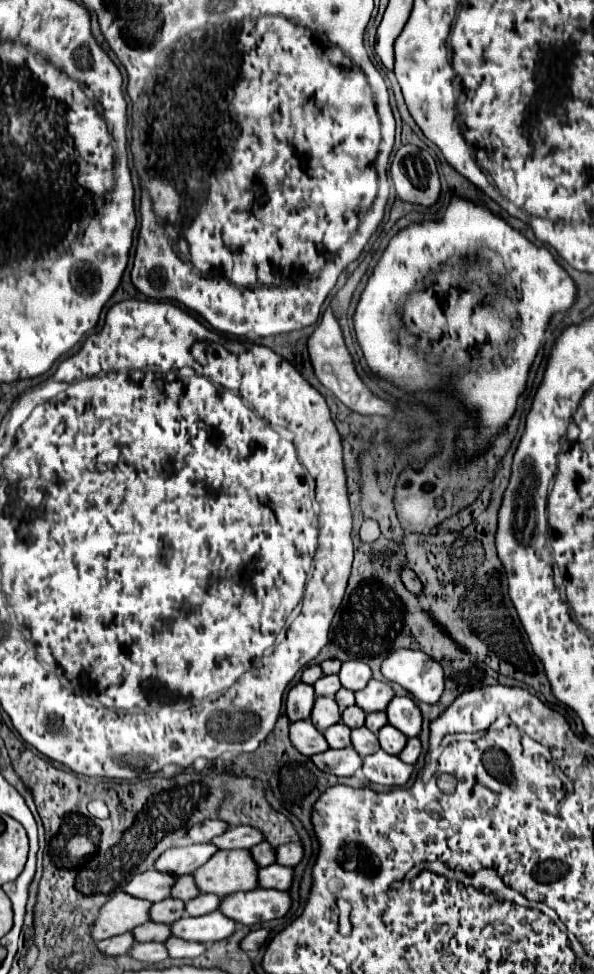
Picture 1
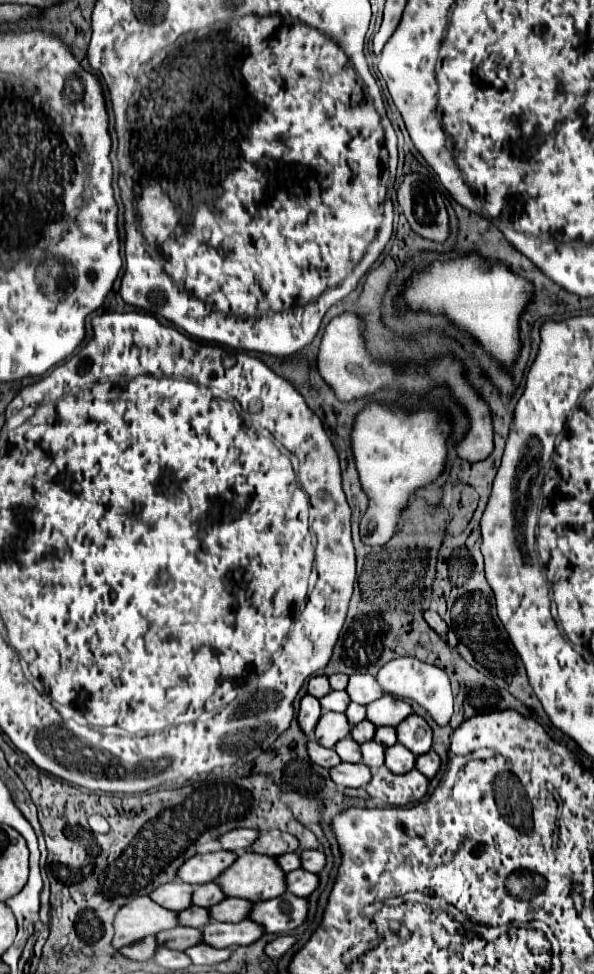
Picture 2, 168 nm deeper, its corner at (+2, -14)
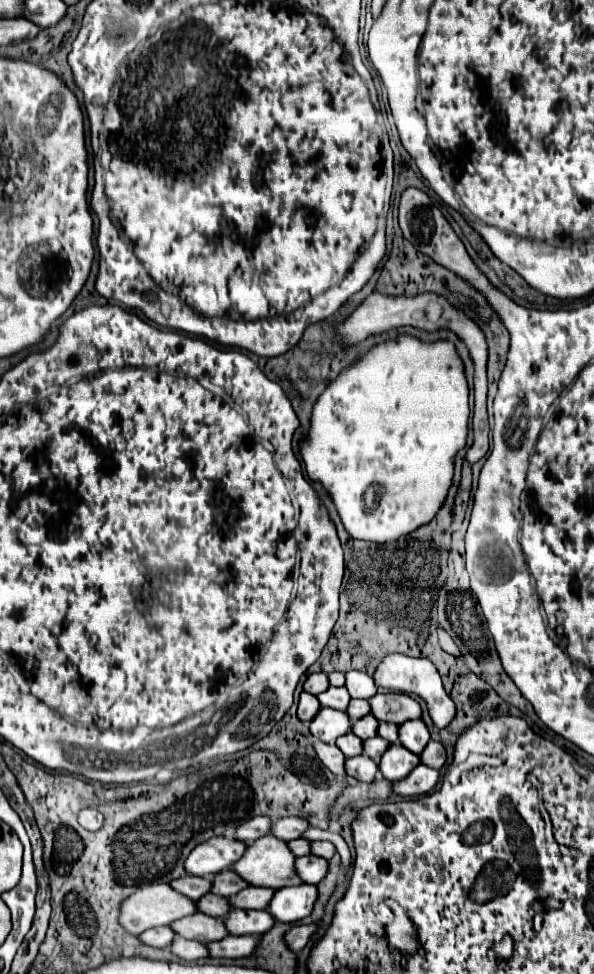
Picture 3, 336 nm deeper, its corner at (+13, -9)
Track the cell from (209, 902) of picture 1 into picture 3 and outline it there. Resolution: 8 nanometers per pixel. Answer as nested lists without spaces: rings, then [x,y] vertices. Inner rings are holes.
[[[246,887],[242,889],[234,899],[230,899],[232,907],[240,909],[266,909],[270,903],[270,897],[274,897],[274,889],[262,889],[262,887]]]

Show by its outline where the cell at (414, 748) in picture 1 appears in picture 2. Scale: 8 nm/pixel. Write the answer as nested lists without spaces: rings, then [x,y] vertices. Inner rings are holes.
[[[429,750],[427,754],[421,754],[421,756],[417,756],[415,768],[417,768],[421,774],[425,774],[427,778],[433,778],[433,776],[435,776],[435,772],[439,770],[439,764],[441,764],[439,756],[437,756],[433,750]]]

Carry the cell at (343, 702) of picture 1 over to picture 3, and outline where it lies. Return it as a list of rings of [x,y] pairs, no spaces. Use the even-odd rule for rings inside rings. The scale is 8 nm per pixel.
[[[352,699],[350,705],[348,705],[348,709],[346,709],[346,713],[350,715],[352,721],[358,721],[358,719],[362,719],[364,715],[370,713],[370,703],[368,703],[366,699]]]

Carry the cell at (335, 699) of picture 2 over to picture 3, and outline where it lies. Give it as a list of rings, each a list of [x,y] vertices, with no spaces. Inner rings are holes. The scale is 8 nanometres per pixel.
[[[328,687],[324,693],[318,695],[318,699],[324,707],[332,707],[340,711],[346,711],[346,705],[350,703],[350,695],[346,687]]]

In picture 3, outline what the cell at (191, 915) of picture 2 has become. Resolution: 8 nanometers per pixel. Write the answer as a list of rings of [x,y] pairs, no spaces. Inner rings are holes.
[[[208,893],[202,899],[198,899],[198,909],[200,913],[212,915],[212,917],[226,917],[226,913],[230,913],[232,907],[228,897],[216,897],[214,893]]]

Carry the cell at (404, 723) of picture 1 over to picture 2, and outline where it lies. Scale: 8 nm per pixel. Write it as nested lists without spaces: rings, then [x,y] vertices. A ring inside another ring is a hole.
[[[411,714],[395,730],[397,730],[397,742],[409,748],[415,756],[431,750],[431,728],[421,716]]]

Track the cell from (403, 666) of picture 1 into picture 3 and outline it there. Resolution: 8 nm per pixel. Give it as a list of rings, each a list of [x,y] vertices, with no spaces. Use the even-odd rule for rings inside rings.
[[[386,655],[374,673],[374,681],[378,687],[384,687],[388,691],[402,691],[408,695],[420,695],[428,703],[430,717],[438,729],[448,727],[456,715],[456,705],[444,691],[438,669],[428,659],[416,659],[416,657],[408,657],[408,655]]]

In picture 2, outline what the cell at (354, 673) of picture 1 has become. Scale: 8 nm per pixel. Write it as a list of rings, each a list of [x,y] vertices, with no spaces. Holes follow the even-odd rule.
[[[353,674],[349,676],[349,684],[347,684],[347,694],[351,698],[351,702],[357,704],[369,704],[377,698],[383,696],[381,686],[377,684],[377,680],[369,674]]]

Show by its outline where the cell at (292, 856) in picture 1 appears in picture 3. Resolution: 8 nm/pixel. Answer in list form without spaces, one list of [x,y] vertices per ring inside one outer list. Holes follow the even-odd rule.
[[[314,841],[312,853],[320,855],[320,857],[326,857],[326,859],[332,859],[332,855],[336,853],[336,847],[330,841]]]

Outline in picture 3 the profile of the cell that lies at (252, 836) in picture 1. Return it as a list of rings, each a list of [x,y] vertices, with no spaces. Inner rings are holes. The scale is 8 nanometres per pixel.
[[[284,817],[278,819],[272,827],[272,835],[290,841],[290,839],[298,839],[306,829],[308,829],[308,821],[304,817]]]

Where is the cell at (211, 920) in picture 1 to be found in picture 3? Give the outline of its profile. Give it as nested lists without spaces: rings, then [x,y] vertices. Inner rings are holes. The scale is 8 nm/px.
[[[232,909],[226,917],[226,927],[230,935],[264,935],[276,925],[274,917],[264,911],[246,911],[246,909]]]

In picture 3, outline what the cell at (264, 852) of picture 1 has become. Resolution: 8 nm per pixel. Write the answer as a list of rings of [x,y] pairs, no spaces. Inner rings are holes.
[[[300,837],[300,839],[290,841],[288,845],[290,845],[290,849],[292,849],[292,853],[294,853],[296,857],[302,857],[302,855],[308,855],[308,853],[310,853],[310,843],[312,843],[312,841]]]

